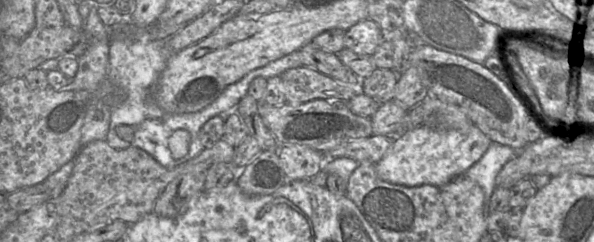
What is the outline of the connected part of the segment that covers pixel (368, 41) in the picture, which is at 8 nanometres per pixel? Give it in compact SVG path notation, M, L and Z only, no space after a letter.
M368 18L344 32L344 47L357 54L373 55L382 41L381 28Z

